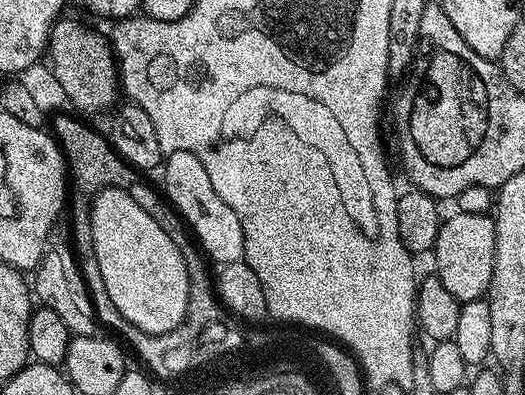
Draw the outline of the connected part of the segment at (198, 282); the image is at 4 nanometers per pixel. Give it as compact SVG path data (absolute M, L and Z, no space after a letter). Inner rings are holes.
M200 253L195 254L187 256L188 276L192 286L192 302L188 304L188 318L180 324L177 330L171 331L169 335L151 335L134 325L130 325L130 321L126 321L126 317L122 317L122 313L118 313L118 309L114 309L114 301L110 301L110 293L106 293L106 285L104 283L91 283L88 287L88 295L91 297L92 304L96 310L97 320L103 326L105 323L109 327L109 329L107 328L109 332L117 331L117 333L112 333L117 336L124 335L125 340L123 339L123 342L129 348L132 346L140 354L141 361L145 363L143 366L153 376L156 376L159 371L164 371L164 351L168 351L168 347L184 347L184 351L192 351L192 339L196 339L196 335L200 335L200 327L204 327L204 319L208 319L208 315L216 315L216 311L212 311L212 298L214 297L213 276L211 274L208 276L207 269L200 267L203 263L206 263L205 256Z

